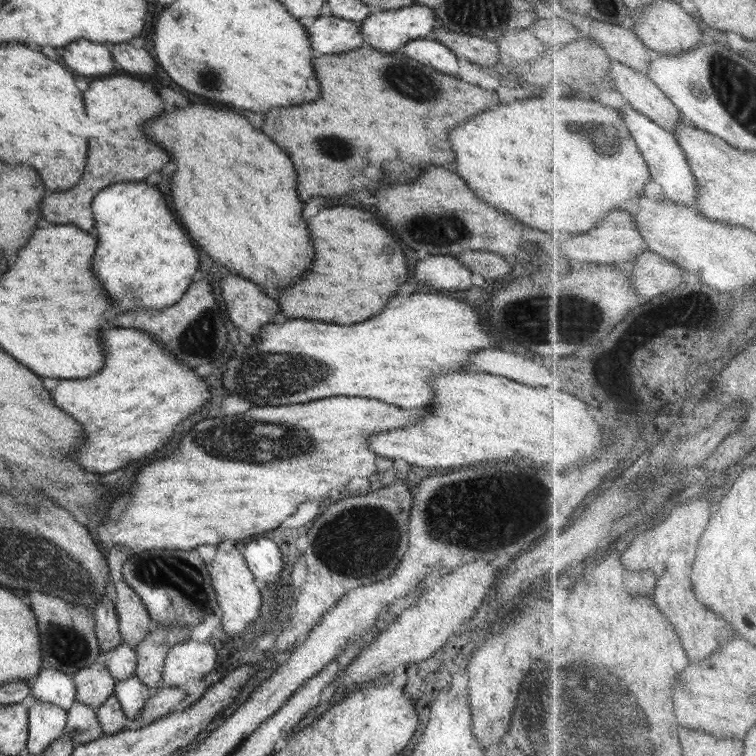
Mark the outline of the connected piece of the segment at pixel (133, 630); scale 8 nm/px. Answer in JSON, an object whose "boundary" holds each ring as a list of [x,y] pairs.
{"boundary":[[[122,579],[114,582],[117,597],[116,614],[122,641],[133,650],[147,635],[154,622],[150,619],[142,599]]]}

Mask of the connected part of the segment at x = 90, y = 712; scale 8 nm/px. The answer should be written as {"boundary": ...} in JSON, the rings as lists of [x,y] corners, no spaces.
{"boundary":[[[74,701],[67,710],[67,723],[63,730],[63,734],[74,742],[74,748],[92,742],[102,732],[95,709],[82,702]]]}

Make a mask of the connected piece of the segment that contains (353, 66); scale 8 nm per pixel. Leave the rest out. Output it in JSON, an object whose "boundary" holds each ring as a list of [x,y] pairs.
{"boundary":[[[357,48],[338,56],[318,56],[312,64],[322,88],[318,102],[314,102],[314,106],[302,104],[300,108],[268,110],[264,126],[260,128],[282,150],[286,148],[300,178],[296,190],[302,200],[308,200],[310,196],[340,196],[348,190],[378,190],[388,184],[402,184],[418,178],[424,168],[432,164],[450,168],[454,164],[454,152],[450,150],[448,132],[470,120],[474,114],[498,104],[494,90],[484,90],[482,86],[440,74],[404,54]]]}

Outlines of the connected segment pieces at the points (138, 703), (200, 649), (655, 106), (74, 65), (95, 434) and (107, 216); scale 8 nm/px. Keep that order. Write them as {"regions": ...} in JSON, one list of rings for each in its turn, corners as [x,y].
{"regions":[[[[134,675],[130,677],[129,680],[116,682],[113,696],[119,700],[124,714],[130,720],[134,720],[134,717],[136,717],[140,711],[144,710],[146,701],[148,701],[153,694],[154,691]]],[[[188,641],[176,644],[166,654],[161,687],[185,688],[189,680],[201,680],[217,660],[217,650],[208,641]]],[[[620,61],[612,63],[612,76],[617,89],[630,100],[636,110],[649,115],[660,126],[676,134],[678,123],[686,120],[676,103],[649,77]]],[[[78,40],[64,46],[62,58],[72,72],[82,76],[112,76],[114,72],[119,72],[109,48],[90,40]]],[[[108,328],[102,332],[102,352],[104,368],[86,380],[60,380],[56,388],[50,390],[52,400],[58,408],[68,412],[84,428],[84,444],[80,450],[72,450],[72,458],[82,464],[84,470],[92,474],[106,474],[120,470],[132,460],[146,458],[148,454],[160,450],[170,438],[178,422],[194,414],[208,400],[208,384],[198,378],[190,368],[174,360],[168,350],[152,336],[134,328]]],[[[122,182],[104,188],[91,205],[96,226],[96,252],[92,258],[92,270],[104,288],[106,296],[114,302],[114,308],[128,310],[164,310],[176,304],[188,287],[199,276],[198,251],[174,218],[164,194],[156,186],[144,182]]]]}

